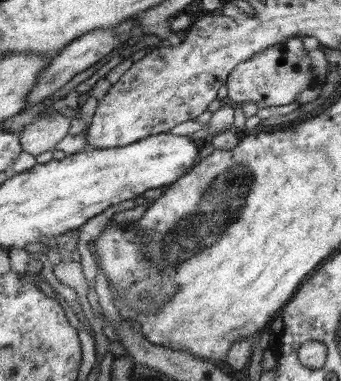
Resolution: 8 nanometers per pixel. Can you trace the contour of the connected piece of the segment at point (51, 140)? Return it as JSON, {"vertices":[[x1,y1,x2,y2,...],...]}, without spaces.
{"vertices":[[57,113,51,117,39,116,19,134,22,151,39,156,47,150,53,151,57,143,69,134,72,119]]}

